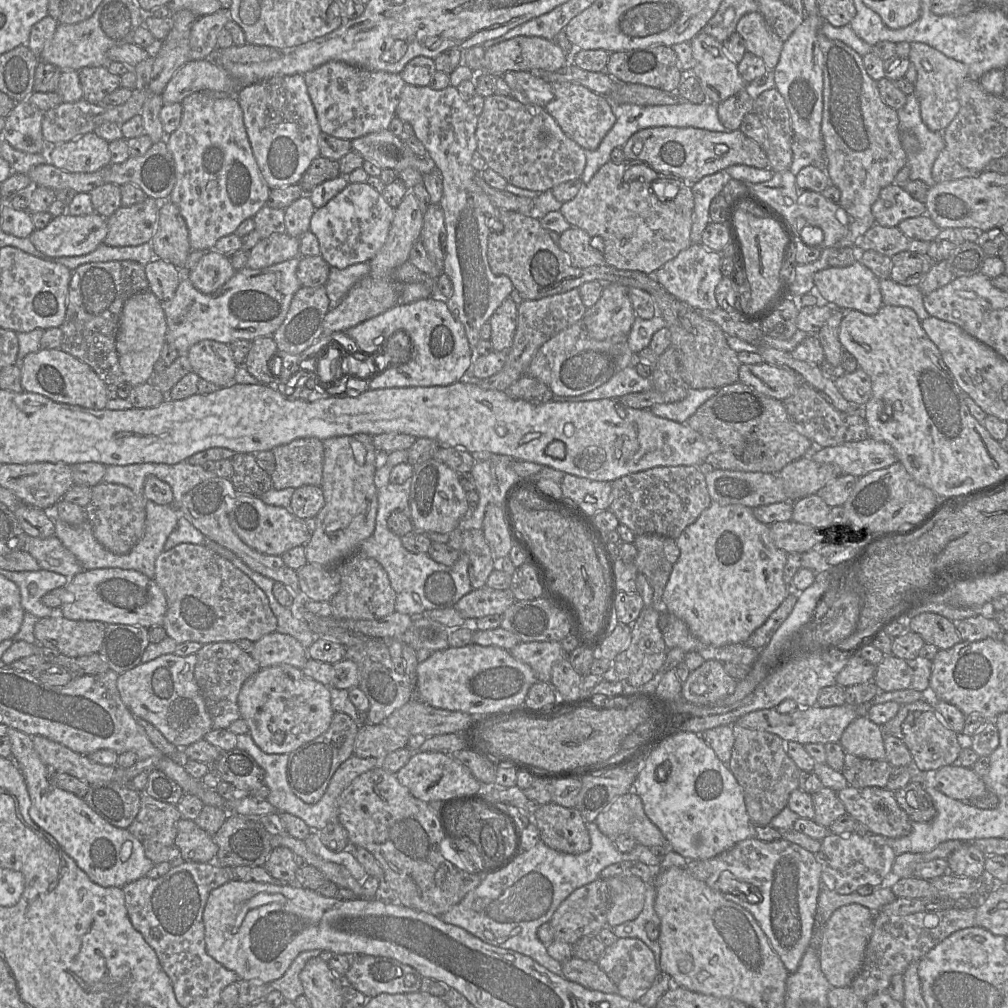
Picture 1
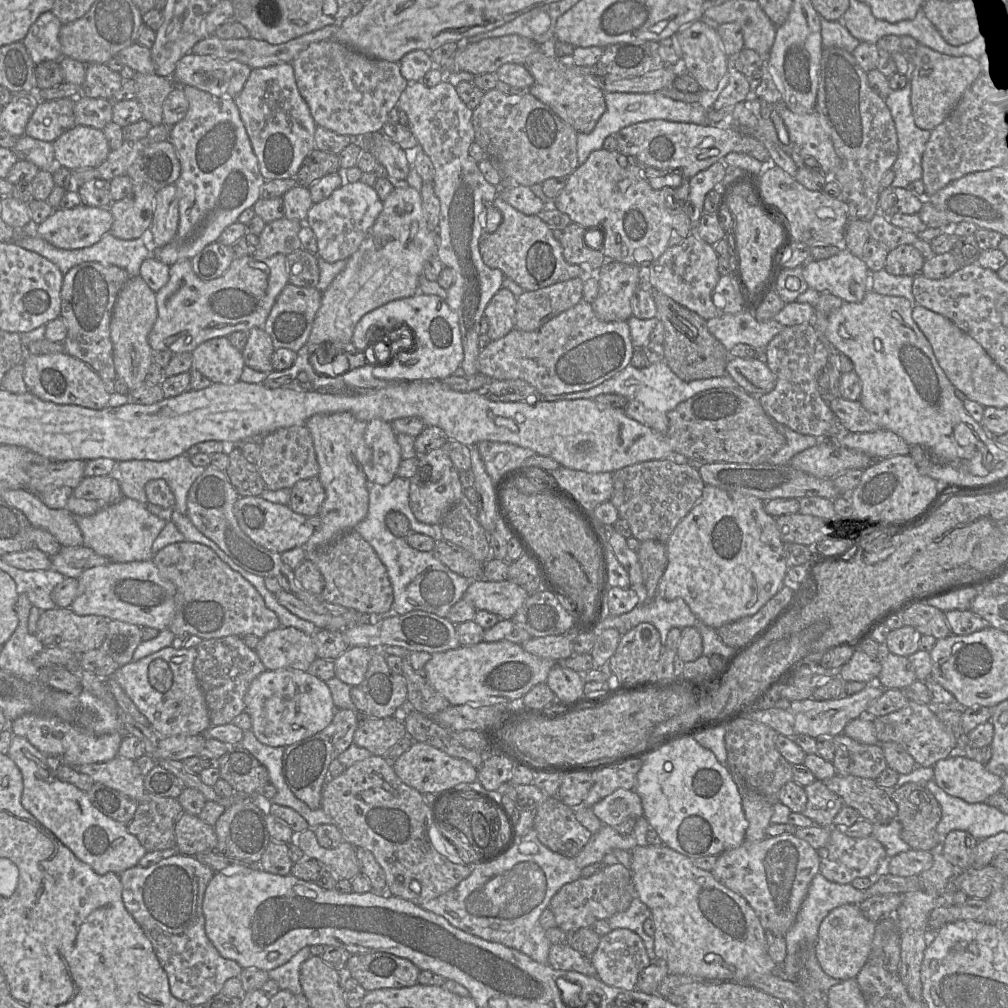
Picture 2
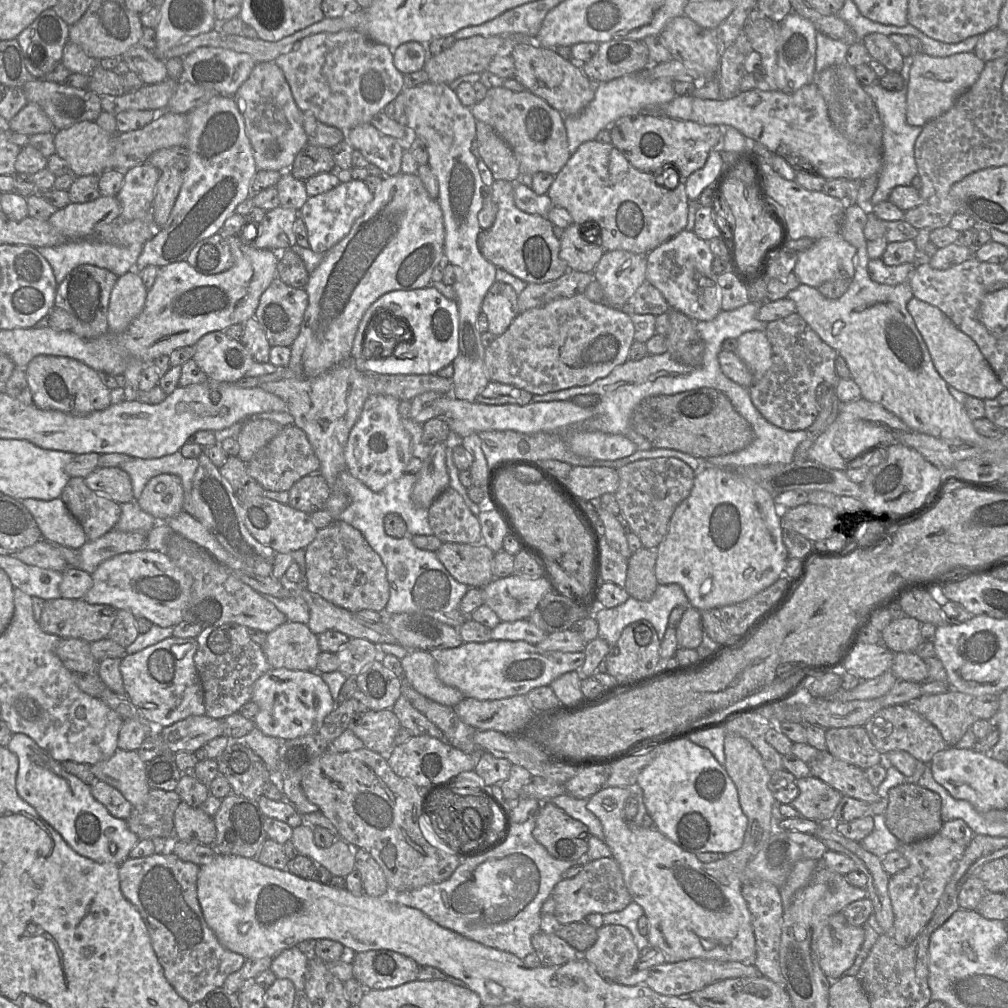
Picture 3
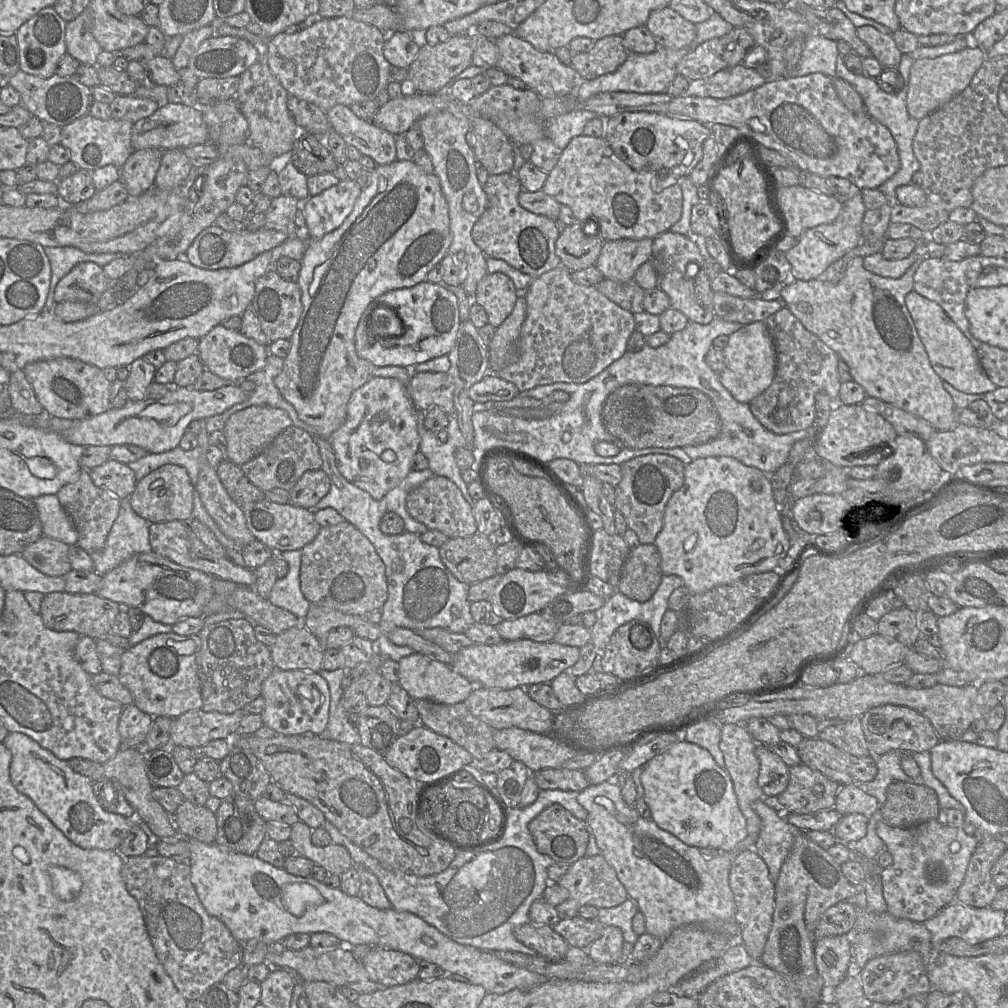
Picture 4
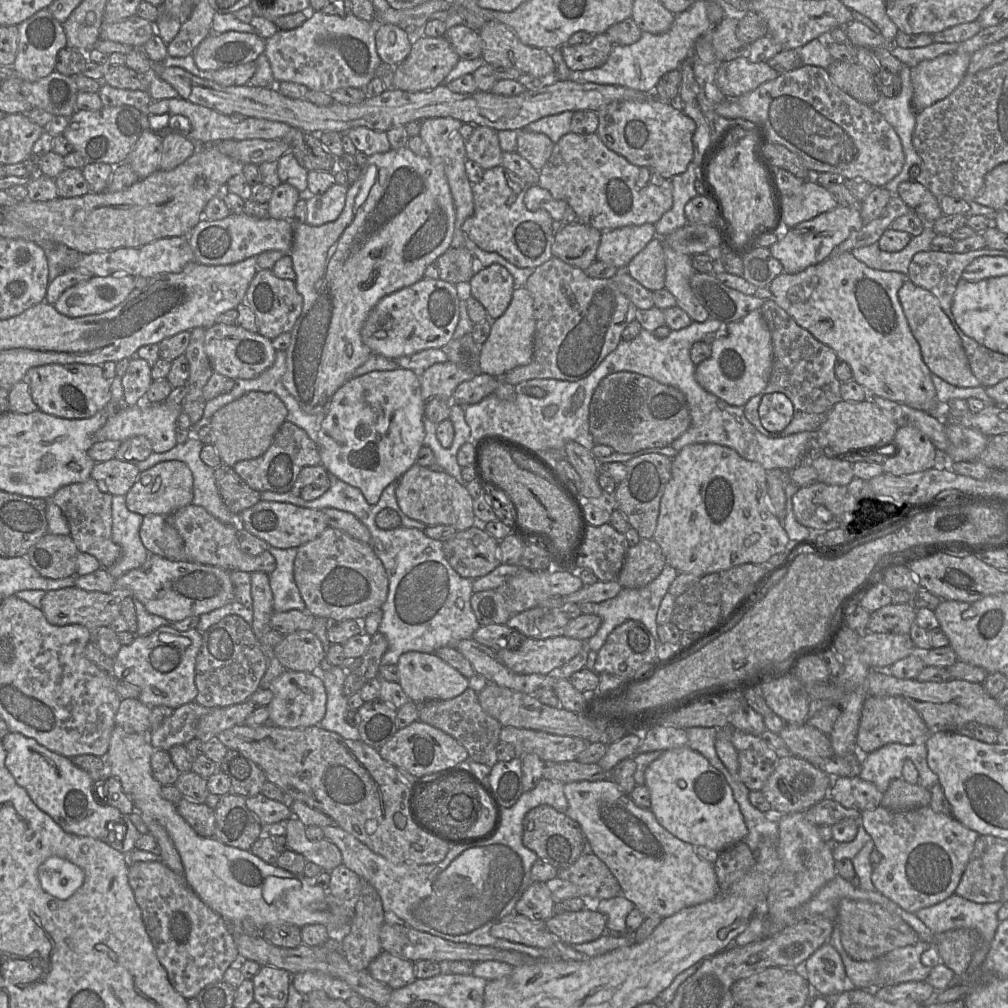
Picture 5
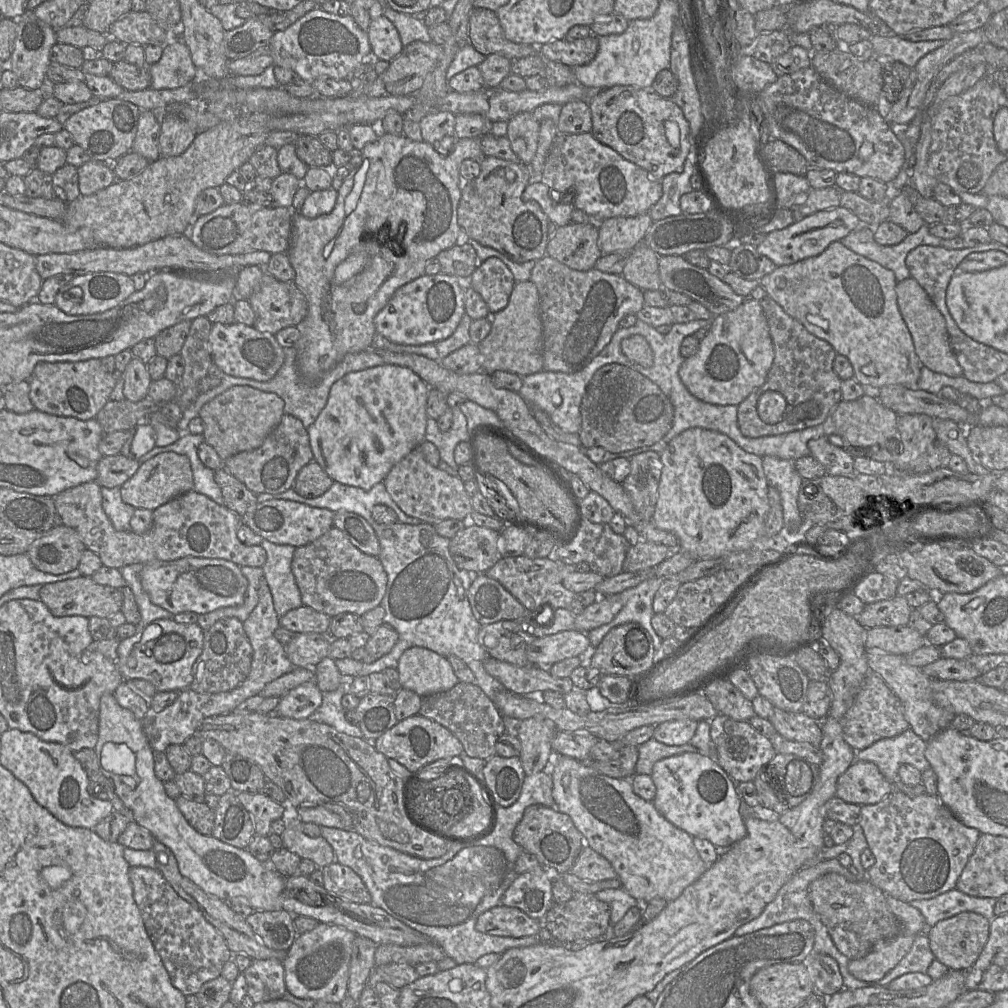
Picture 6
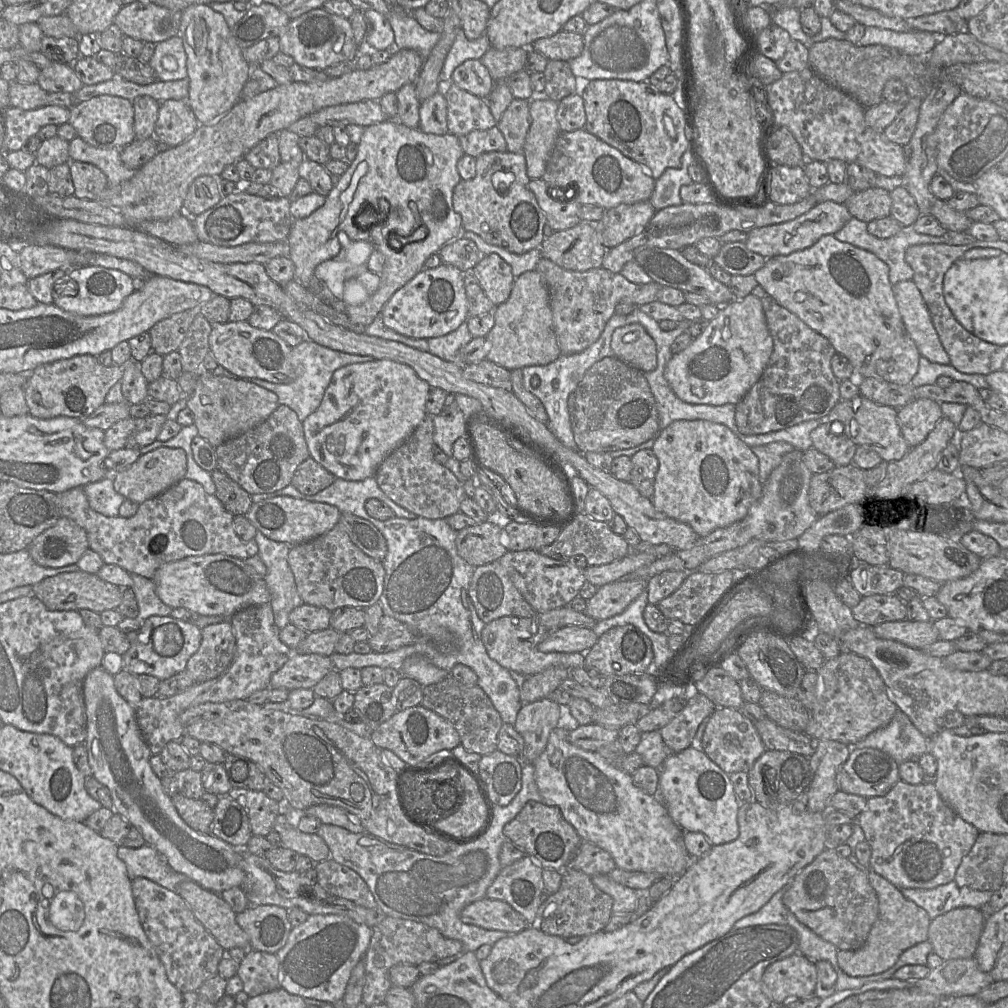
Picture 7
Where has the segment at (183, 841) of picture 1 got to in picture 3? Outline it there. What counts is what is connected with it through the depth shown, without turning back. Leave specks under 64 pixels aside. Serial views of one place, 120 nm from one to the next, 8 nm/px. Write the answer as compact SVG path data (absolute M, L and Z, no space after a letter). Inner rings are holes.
M182 801L174 813L174 836L181 841L214 847L216 839L214 818L201 808L191 807Z

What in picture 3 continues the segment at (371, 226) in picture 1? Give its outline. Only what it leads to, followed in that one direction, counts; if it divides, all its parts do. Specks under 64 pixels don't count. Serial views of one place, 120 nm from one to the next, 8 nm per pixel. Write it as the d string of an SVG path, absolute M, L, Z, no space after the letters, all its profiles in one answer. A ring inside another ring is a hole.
M354 179L346 183L340 182L325 193L309 196L299 210L299 216L305 222L310 248L322 255L327 253L350 232L354 222L364 213L373 198L374 194L365 182Z

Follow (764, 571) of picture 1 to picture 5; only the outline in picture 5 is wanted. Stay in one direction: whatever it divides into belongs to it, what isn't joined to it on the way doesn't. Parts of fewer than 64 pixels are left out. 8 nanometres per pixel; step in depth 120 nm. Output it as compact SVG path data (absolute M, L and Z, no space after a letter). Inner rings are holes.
M710 443L690 444L672 459L671 479L660 501L653 540L661 547L666 564L678 573L698 576L752 563L766 565L778 553L787 553L791 541L782 521L772 513L768 503L767 474L758 462L742 458L735 450Z

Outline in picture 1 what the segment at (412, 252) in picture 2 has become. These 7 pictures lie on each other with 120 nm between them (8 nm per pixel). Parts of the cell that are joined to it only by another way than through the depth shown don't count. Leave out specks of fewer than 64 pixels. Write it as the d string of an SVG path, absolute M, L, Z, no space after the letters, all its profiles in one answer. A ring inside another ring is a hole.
M411 191L403 197L394 209L393 221L382 248L369 261L370 273L352 287L337 307L330 309L323 322L323 334L345 332L357 324L373 318L399 303L399 285L391 279L391 272L408 261L413 244L420 239L423 227L423 213Z

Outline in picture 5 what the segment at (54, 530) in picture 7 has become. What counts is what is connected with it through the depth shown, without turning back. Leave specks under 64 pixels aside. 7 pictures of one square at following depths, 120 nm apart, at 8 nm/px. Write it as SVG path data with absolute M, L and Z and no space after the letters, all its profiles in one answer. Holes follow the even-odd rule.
M47 533L25 555L41 576L62 579L76 574L79 550L70 535Z

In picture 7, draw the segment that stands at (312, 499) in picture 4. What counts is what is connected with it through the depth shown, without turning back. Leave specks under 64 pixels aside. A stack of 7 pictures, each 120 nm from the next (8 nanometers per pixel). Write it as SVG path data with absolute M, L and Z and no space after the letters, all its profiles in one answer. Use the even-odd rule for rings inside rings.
M309 457L298 466L291 484L302 494L315 495L329 487L335 479L335 475Z

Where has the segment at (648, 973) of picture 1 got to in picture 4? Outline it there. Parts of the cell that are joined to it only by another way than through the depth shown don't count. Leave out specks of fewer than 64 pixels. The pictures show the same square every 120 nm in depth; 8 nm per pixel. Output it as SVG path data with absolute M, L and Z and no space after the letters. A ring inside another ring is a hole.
M605 926L602 935L587 948L593 962L614 964L623 961L624 937L620 928Z

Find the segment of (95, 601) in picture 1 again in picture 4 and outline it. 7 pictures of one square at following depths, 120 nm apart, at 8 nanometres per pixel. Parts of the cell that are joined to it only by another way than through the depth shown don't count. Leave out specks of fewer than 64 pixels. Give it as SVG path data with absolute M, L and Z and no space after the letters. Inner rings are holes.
M154 552L136 554L102 577L96 594L112 600L122 608L137 608L153 620L173 626L189 617L199 617L213 595L214 576L200 570L184 567Z

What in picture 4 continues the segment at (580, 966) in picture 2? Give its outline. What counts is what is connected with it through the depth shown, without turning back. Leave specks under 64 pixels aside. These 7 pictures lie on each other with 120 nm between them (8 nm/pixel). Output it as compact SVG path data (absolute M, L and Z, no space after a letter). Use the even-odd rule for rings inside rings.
M529 922L516 927L513 934L525 946L550 961L563 960L570 947L570 944L548 925Z

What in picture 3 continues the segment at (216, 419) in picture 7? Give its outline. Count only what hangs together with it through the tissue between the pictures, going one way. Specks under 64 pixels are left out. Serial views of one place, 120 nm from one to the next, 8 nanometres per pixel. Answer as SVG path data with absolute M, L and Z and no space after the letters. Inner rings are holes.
M246 419L249 419L249 422L243 427L236 440L240 447L238 457L248 463L256 452L278 435L284 427L266 419Z

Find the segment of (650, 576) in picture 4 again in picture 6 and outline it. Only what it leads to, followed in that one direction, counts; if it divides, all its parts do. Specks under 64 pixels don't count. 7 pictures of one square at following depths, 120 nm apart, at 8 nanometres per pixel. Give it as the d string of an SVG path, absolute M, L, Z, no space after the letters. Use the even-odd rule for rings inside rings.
M640 540L630 546L623 562L622 572L636 572L653 567L670 556L671 548L660 544Z

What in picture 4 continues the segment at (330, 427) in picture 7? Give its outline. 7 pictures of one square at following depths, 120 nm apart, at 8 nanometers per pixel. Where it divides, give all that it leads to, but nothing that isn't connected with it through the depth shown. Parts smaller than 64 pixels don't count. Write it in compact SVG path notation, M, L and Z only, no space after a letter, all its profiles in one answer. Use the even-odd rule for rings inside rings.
M371 377L352 393L347 405L346 421L330 436L329 442L333 447L339 472L375 500L381 500L412 470L413 458L419 451L420 435L415 407L408 395L407 385L396 378Z

